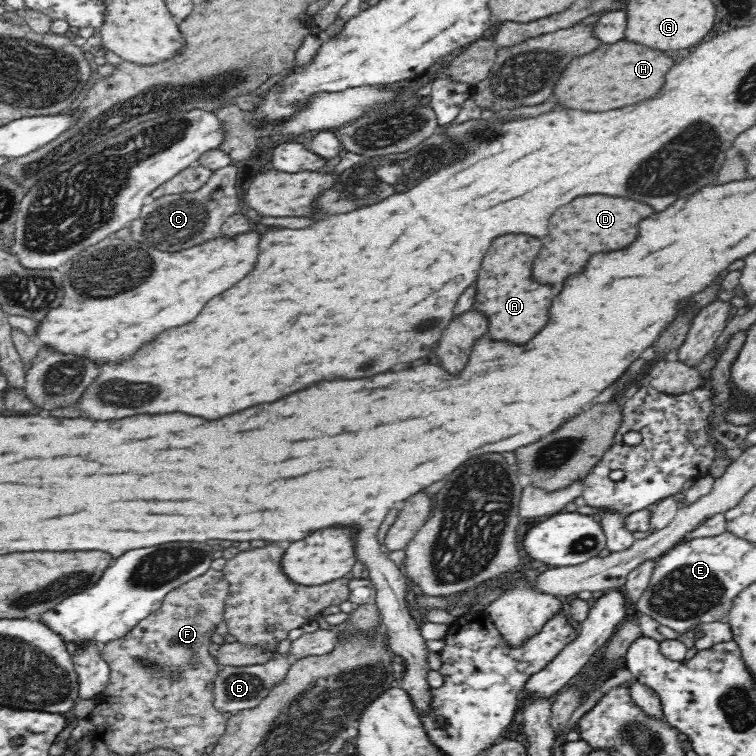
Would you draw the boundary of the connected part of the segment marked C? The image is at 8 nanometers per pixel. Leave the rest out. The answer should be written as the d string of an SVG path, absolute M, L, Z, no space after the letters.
M230 161L228 166L213 171L198 190L169 194L155 198L152 204L141 208L140 216L130 224L132 238L164 252L178 252L192 248L221 234L221 224L240 212L240 196L236 188L238 166Z

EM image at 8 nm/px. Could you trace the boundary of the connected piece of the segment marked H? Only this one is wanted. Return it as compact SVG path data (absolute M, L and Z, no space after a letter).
M622 40L616 44L604 44L598 50L580 56L578 60L574 60L574 64L566 68L564 76L558 82L556 96L560 104L568 108L590 112L630 106L658 94L664 88L666 76L674 68L674 64L676 60L668 52L648 48L636 42Z

